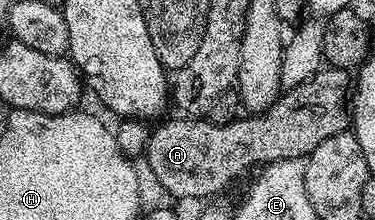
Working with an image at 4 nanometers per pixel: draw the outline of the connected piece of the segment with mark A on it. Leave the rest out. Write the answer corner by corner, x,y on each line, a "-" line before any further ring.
325,66
314,77
287,88
274,106
263,113
248,113
237,117
229,124
216,124
200,117
176,117
169,123
161,122
161,127
153,126
148,136
146,160
152,175
176,199
204,199
207,195
216,197
223,187
228,186
247,167
259,168
279,159
304,159
326,137
342,133
350,127
350,92
354,83
349,72
342,68

